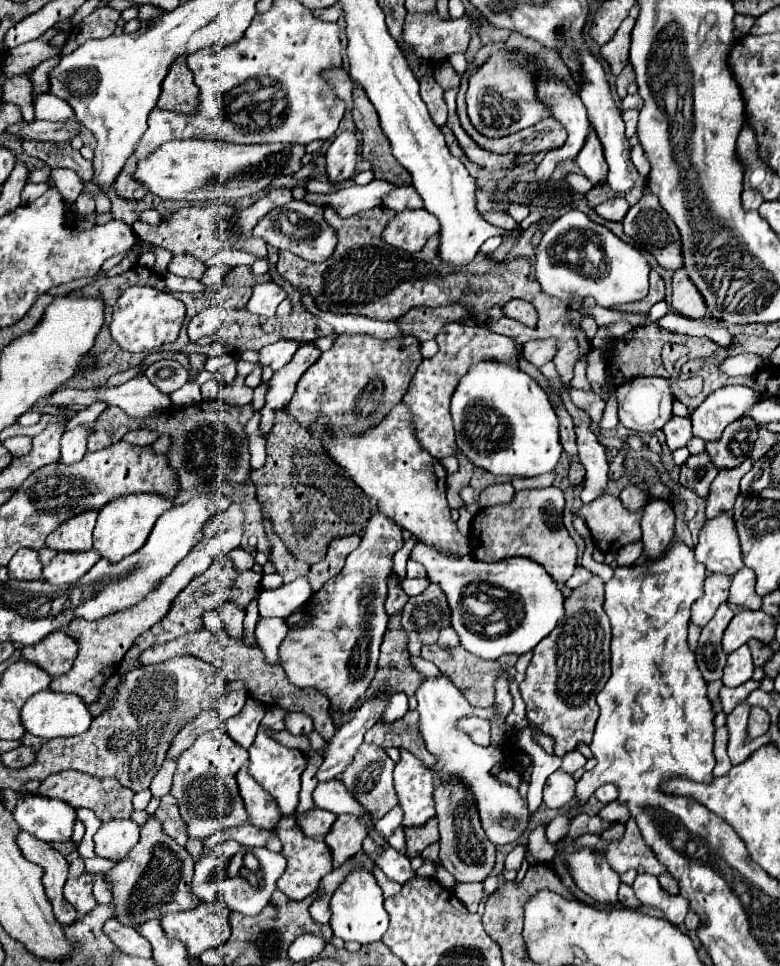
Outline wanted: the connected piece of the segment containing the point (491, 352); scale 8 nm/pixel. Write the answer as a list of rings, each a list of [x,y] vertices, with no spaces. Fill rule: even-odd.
[[[458,322],[446,324],[436,334],[436,342],[438,342],[438,354],[430,360],[424,360],[418,366],[402,402],[408,406],[412,414],[412,424],[418,442],[424,446],[424,450],[428,450],[434,458],[440,460],[444,456],[454,456],[458,450],[454,440],[452,418],[450,418],[450,398],[454,394],[458,380],[466,374],[466,370],[472,364],[480,360],[500,360],[508,364],[518,364],[518,362],[516,362],[516,348],[512,338],[494,334],[488,328],[476,324],[472,326],[464,326]]]

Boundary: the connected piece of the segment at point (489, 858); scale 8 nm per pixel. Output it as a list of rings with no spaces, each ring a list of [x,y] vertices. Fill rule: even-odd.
[[[442,780],[434,790],[434,800],[440,826],[440,864],[456,880],[484,880],[494,868],[496,846],[486,838],[482,830],[472,794],[456,780]]]

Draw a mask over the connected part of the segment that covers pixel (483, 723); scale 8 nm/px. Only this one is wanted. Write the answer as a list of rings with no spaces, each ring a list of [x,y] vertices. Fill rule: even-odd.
[[[464,718],[460,722],[460,728],[466,730],[472,738],[472,742],[480,746],[492,746],[492,736],[490,736],[490,722],[482,718]]]

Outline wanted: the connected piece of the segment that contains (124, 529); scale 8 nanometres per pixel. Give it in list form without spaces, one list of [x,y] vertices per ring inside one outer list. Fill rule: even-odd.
[[[130,494],[108,502],[98,512],[98,520],[94,528],[94,550],[102,558],[110,560],[112,564],[120,562],[124,556],[134,554],[136,550],[140,550],[140,546],[144,546],[158,516],[170,508],[172,508],[172,502],[166,498],[160,498],[158,494]]]

